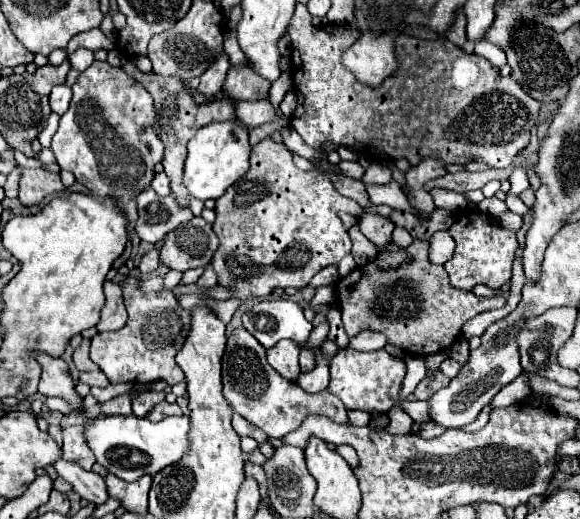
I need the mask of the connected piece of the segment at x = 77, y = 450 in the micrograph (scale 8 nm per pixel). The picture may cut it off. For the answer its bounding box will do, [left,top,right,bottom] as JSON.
[63,424,95,470]

